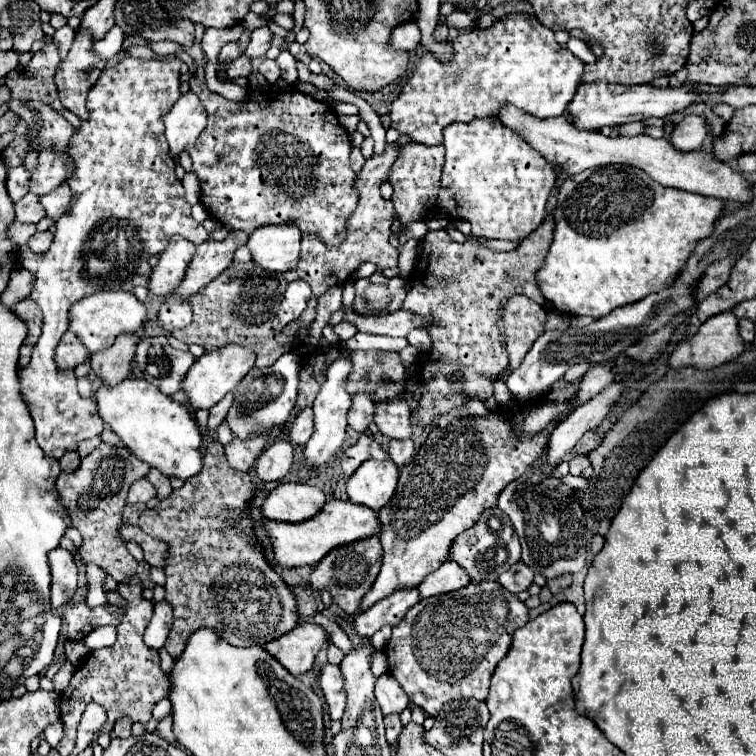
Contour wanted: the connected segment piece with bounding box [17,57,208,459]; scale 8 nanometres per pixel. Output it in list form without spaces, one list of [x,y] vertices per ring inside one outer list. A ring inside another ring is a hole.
[[[126,57],[118,65],[102,71],[98,83],[88,93],[86,105],[90,111],[90,121],[82,121],[82,127],[74,133],[68,149],[76,163],[76,171],[66,181],[72,189],[72,201],[68,213],[56,221],[54,243],[46,253],[34,253],[27,244],[17,251],[18,262],[36,275],[32,299],[38,303],[44,315],[42,335],[34,345],[30,365],[20,373],[20,383],[36,425],[36,443],[46,455],[54,459],[60,459],[68,451],[76,451],[80,441],[98,435],[104,425],[104,421],[98,417],[94,399],[80,397],[74,369],[60,369],[56,365],[56,347],[70,325],[70,307],[92,291],[132,291],[138,285],[148,285],[148,275],[152,271],[148,267],[148,259],[152,255],[160,255],[174,235],[182,235],[194,245],[200,245],[208,239],[206,229],[192,219],[192,207],[184,199],[184,187],[174,175],[174,161],[164,139],[162,115],[166,115],[180,97],[180,65],[182,59],[144,61],[138,57]]]

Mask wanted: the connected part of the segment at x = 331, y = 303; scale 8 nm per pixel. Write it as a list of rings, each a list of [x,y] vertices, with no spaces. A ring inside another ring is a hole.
[[[334,285],[334,289],[328,289],[320,299],[318,299],[318,307],[316,307],[316,321],[314,325],[308,329],[308,335],[314,337],[322,337],[322,329],[326,327],[330,315],[340,309],[342,305],[342,287]]]

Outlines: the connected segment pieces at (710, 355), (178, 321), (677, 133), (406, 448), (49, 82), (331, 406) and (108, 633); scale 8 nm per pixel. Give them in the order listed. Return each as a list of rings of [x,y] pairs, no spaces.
[[[726,311],[726,313],[718,313],[718,315],[710,317],[706,323],[702,323],[698,333],[692,339],[680,341],[671,354],[668,365],[673,369],[687,366],[698,367],[702,370],[714,369],[714,367],[720,367],[722,363],[734,361],[738,355],[744,353],[744,349],[746,349],[746,343],[742,341],[742,337],[738,333],[738,319],[734,313]]]
[[[172,295],[170,299],[166,299],[160,307],[160,313],[158,313],[160,321],[162,321],[162,327],[166,331],[174,331],[174,329],[182,329],[186,325],[190,325],[192,321],[192,307],[188,301],[182,301],[180,297]]]
[[[684,115],[680,123],[674,127],[670,143],[678,151],[694,151],[694,149],[700,149],[706,137],[708,137],[706,119],[700,115]]]
[[[392,439],[392,441],[388,443],[388,455],[390,455],[390,459],[392,459],[398,467],[402,467],[404,463],[408,463],[408,459],[412,457],[412,453],[414,453],[414,443],[412,443],[410,439],[406,439],[406,441]]]
[[[46,43],[38,53],[32,55],[30,63],[22,69],[14,69],[6,75],[6,85],[12,91],[12,97],[30,101],[38,99],[44,103],[52,103],[56,99],[54,73],[60,65],[58,47],[54,43]]]
[[[338,359],[328,367],[326,373],[326,381],[314,401],[314,425],[316,431],[310,437],[310,441],[304,447],[304,457],[306,463],[314,469],[318,469],[324,461],[328,461],[328,457],[332,457],[336,451],[342,449],[344,439],[346,439],[346,429],[348,429],[348,411],[352,405],[352,397],[346,393],[344,385],[346,385],[346,377],[350,373],[350,361],[348,359]]]
[[[98,627],[94,633],[90,633],[84,643],[90,649],[98,649],[98,647],[110,647],[116,641],[116,627]]]

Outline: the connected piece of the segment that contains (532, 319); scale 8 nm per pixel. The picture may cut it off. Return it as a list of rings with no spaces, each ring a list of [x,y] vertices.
[[[512,297],[504,309],[506,345],[510,353],[510,367],[516,369],[532,343],[542,335],[546,323],[546,311],[542,305],[528,297]]]

